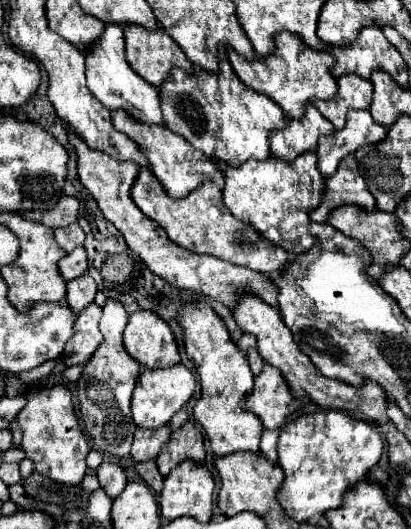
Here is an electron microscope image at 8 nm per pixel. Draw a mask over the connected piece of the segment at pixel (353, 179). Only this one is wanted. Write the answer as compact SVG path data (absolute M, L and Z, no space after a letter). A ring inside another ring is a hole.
M353 154L345 156L339 162L337 172L333 176L325 178L323 200L313 210L313 214L309 214L309 218L313 222L327 222L329 212L335 206L343 206L349 202L353 202L365 210L373 210L373 206L375 206L375 198L367 190L367 184L359 174L359 166L357 166L357 160Z

